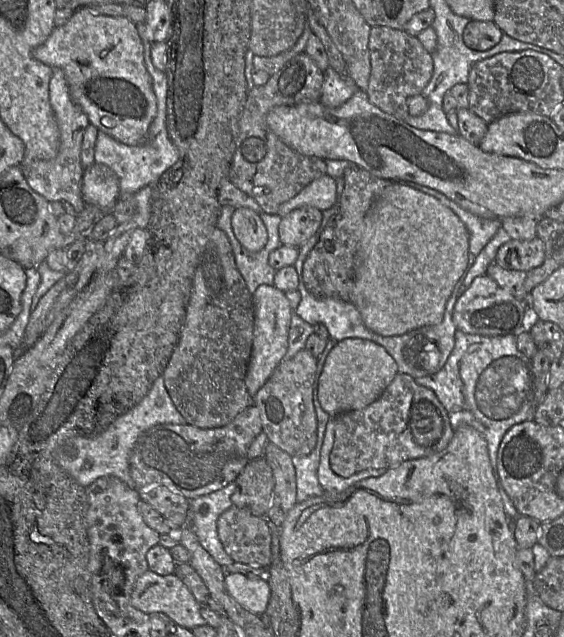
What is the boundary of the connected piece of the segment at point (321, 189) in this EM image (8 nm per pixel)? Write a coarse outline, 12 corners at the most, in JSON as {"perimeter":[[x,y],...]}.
{"perimeter":[[336,180],[312,181],[276,214],[282,218],[304,206],[325,211],[336,204]]}

